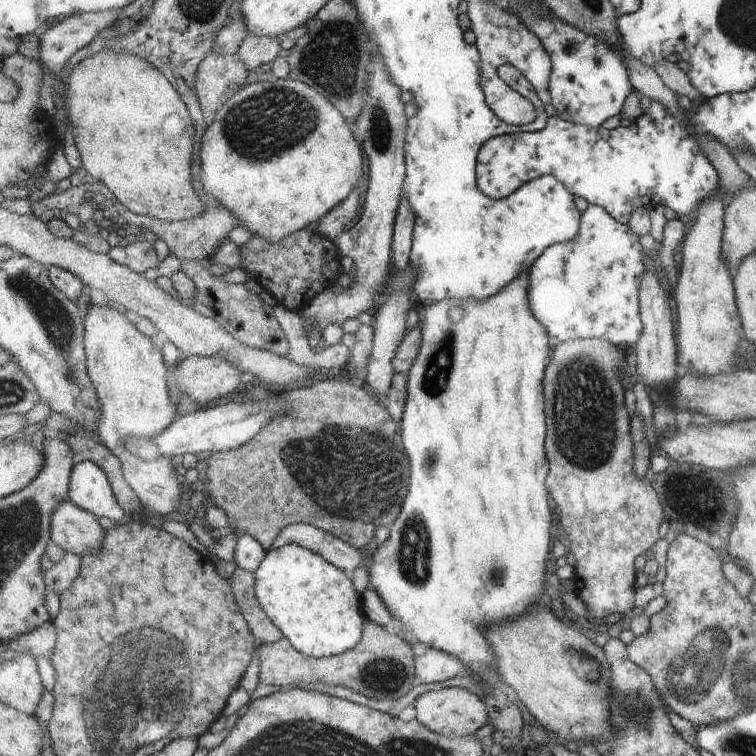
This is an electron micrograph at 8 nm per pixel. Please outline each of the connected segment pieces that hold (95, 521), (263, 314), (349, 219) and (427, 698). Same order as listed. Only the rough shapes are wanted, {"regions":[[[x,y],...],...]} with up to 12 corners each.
{"regions":[[[68,500],[54,513],[53,540],[84,558],[104,548],[101,518]],[[209,261],[182,268],[200,290],[202,314],[247,345],[289,356],[272,304],[244,284],[210,274]],[[360,190],[321,220],[318,231],[335,240],[356,220]],[[460,687],[427,692],[421,723],[451,739],[491,722],[488,704]]]}

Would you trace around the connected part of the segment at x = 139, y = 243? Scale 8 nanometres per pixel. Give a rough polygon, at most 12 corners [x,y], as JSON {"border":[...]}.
{"border":[[136,239],[109,255],[134,272],[148,272],[162,259],[154,245]]}

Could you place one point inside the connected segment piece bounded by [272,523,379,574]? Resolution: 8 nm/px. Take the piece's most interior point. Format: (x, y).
(342, 554)

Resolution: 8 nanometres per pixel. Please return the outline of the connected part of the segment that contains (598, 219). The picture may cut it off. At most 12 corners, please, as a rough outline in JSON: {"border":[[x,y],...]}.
{"border":[[601,206],[531,270],[559,341],[633,347],[639,236]]}

